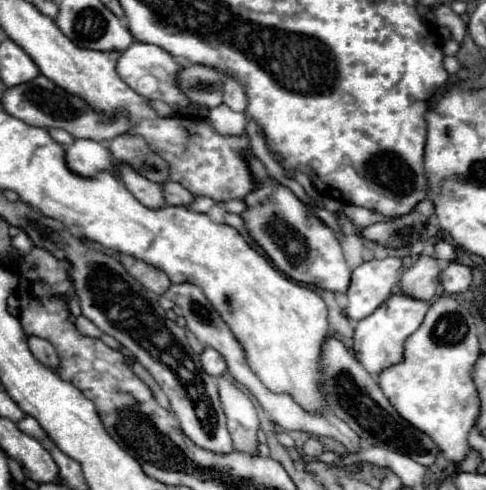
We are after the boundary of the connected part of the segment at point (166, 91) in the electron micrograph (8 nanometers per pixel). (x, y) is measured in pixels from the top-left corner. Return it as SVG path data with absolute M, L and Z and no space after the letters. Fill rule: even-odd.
M132 43L118 59L116 63L116 73L120 75L120 79L132 87L138 95L146 97L146 99L160 99L164 103L168 103L174 109L180 109L182 105L186 105L186 97L182 97L182 93L178 93L178 85L174 85L174 73L178 73L178 69L182 69L182 63L178 59L174 59L170 53L166 53L164 49L156 47L156 45L148 45L148 43Z

